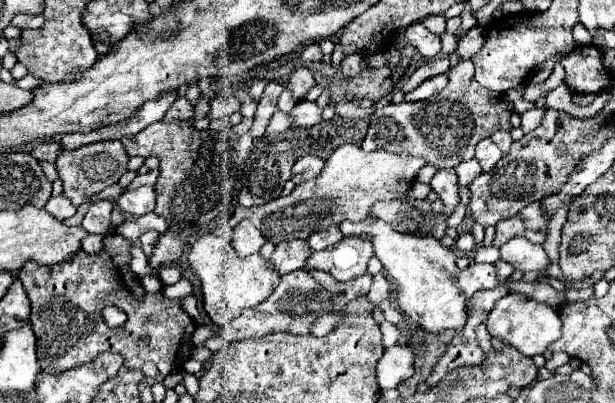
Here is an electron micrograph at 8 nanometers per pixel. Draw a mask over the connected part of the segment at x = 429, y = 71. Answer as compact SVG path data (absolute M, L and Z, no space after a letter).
M436 57L436 59L430 59L424 67L416 69L412 73L412 77L408 79L408 83L402 87L404 93L410 93L412 89L416 89L422 81L434 77L439 74L447 73L450 68L450 61L448 57Z

